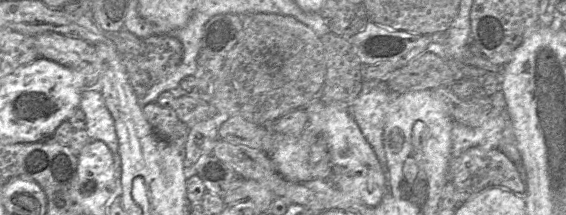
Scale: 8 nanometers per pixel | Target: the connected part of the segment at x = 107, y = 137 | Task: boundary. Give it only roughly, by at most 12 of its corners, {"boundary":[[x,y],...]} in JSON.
{"boundary":[[84,89],[79,108],[86,131],[106,143],[121,194],[121,156],[113,117],[100,91]]}

